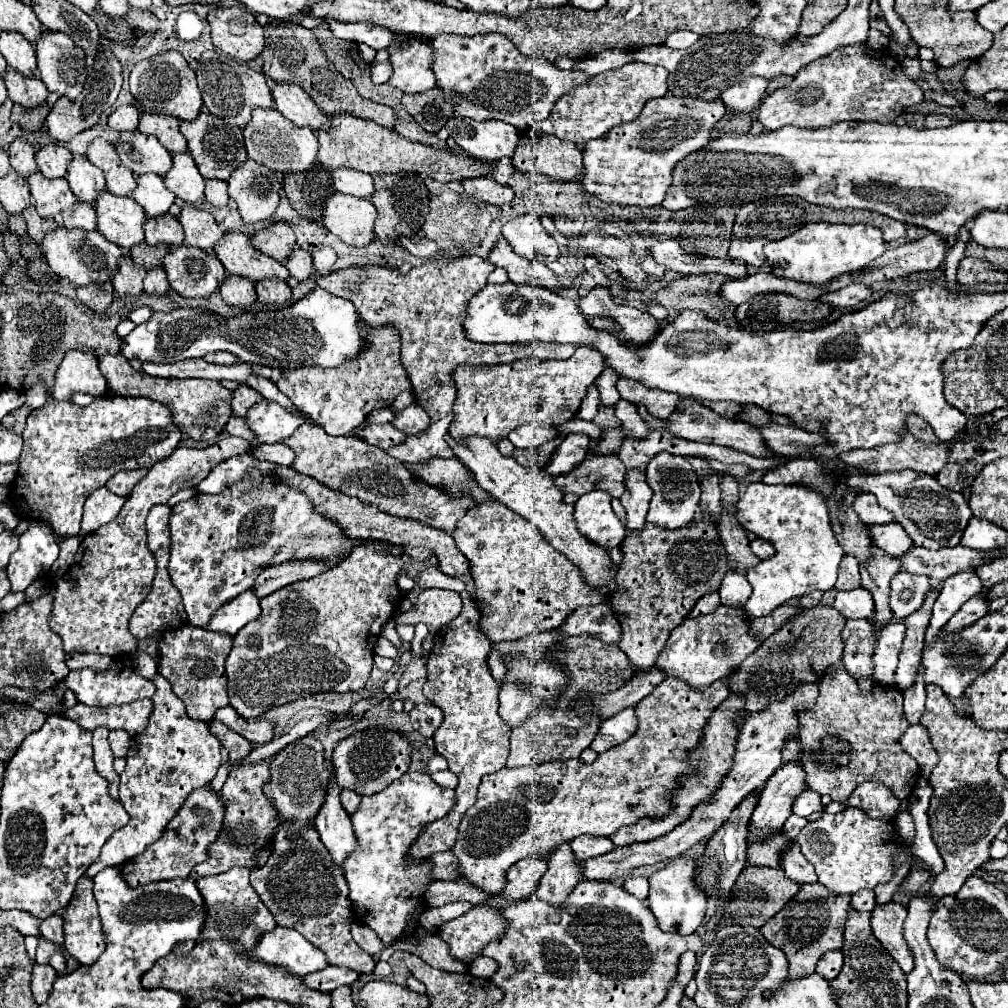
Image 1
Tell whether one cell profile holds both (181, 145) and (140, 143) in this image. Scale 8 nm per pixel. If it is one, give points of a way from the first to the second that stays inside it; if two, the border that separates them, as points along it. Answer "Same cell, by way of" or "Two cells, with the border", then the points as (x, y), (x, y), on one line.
Two cells, with the border (138, 130), (142, 134), (158, 138), (162, 146), (172, 155)

